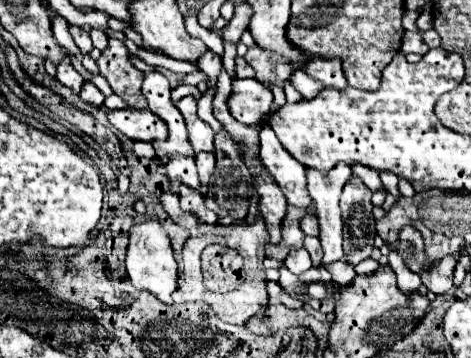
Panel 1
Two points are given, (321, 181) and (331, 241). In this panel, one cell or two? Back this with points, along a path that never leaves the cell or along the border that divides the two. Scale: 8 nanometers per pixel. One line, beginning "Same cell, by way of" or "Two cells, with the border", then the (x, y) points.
Same cell, by way of (322, 211)

